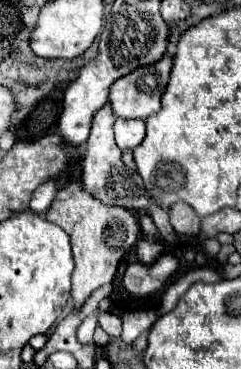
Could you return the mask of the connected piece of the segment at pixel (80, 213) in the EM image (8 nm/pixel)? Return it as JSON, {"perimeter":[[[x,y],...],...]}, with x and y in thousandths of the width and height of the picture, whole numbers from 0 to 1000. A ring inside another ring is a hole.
{"perimeter":[[[286,493],[237,520],[220,553],[195,569],[195,596],[253,612],[295,640],[303,699],[311,699],[295,802],[303,802],[311,835],[328,835],[378,802],[378,791],[394,791],[402,780],[469,759],[494,705],[577,650],[577,634],[585,634],[577,602],[544,569],[427,553],[419,542],[386,537],[344,509],[336,493]]]}

